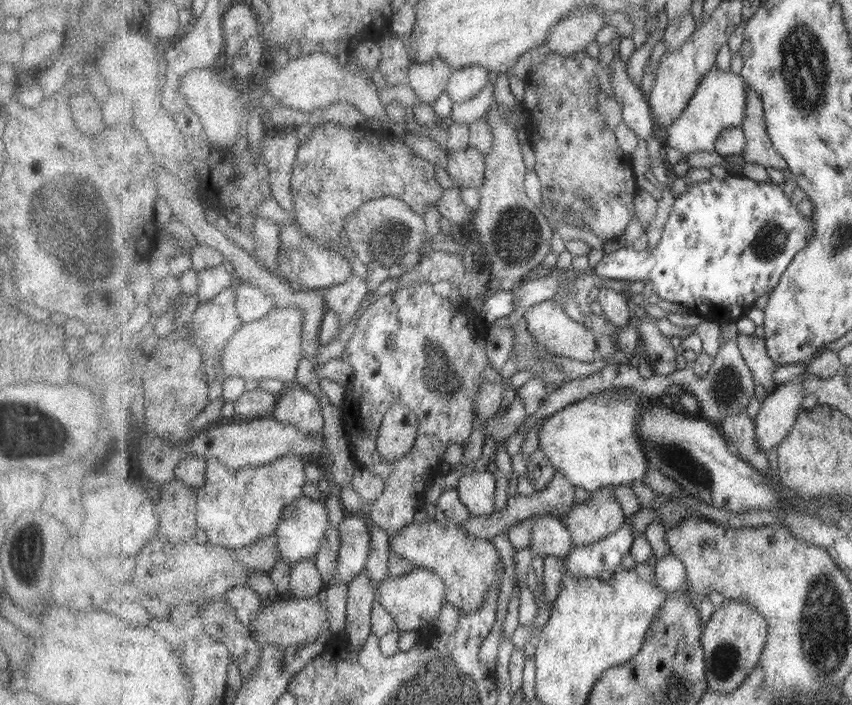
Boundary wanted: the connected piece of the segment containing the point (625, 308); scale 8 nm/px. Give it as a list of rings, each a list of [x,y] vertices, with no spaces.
[[[601,286],[598,296],[595,299],[601,303],[607,320],[616,327],[616,330],[627,327],[635,318],[631,316],[631,308],[625,294],[617,292],[609,288],[609,286]]]

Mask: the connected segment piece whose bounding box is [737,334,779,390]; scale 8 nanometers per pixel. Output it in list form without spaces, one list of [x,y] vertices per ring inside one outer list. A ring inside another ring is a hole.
[[[740,334],[739,337],[737,337],[737,342],[739,342],[746,363],[753,371],[754,378],[758,380],[766,390],[775,390],[777,384],[775,384],[775,379],[773,379],[773,376],[775,376],[773,372],[777,372],[779,366],[773,362],[773,358],[767,353],[765,338],[758,338],[754,334]]]

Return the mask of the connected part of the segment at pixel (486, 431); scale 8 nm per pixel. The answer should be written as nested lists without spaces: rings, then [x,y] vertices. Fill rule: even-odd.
[[[516,394],[512,403],[507,406],[504,414],[487,420],[483,426],[483,435],[486,438],[492,438],[495,442],[503,442],[512,434],[515,434],[517,428],[527,420],[530,414],[523,405],[521,395]]]

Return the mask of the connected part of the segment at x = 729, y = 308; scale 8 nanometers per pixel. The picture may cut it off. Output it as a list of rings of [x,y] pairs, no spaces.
[[[728,175],[724,179],[713,177],[702,183],[688,184],[685,192],[675,199],[655,247],[637,251],[631,246],[610,246],[594,272],[600,278],[627,282],[649,278],[660,298],[684,305],[689,311],[720,325],[727,324],[747,315],[757,298],[772,293],[797,254],[813,238],[815,221],[811,215],[805,217],[803,212],[799,204],[793,204],[791,197],[783,192],[783,185],[771,180],[755,182],[745,176]]]

